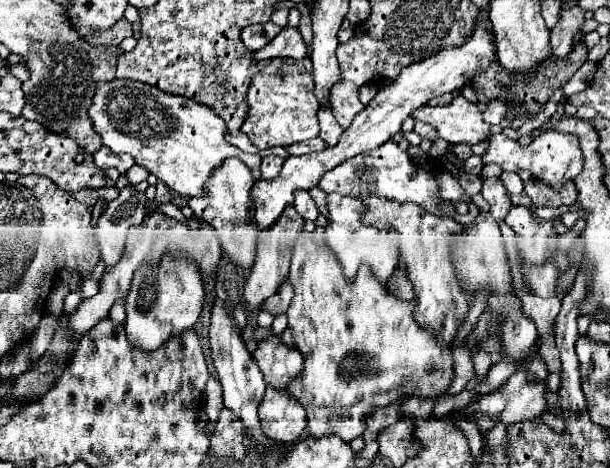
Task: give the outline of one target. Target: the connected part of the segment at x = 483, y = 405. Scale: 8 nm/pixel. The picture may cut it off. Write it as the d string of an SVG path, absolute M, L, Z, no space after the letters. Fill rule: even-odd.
M532 358L532 362L528 362L528 366L522 366L516 374L512 374L500 388L492 390L490 394L486 396L480 396L472 406L460 410L458 414L464 416L466 420L474 420L478 430L484 434L488 430L492 430L498 422L510 426L510 424L516 424L516 422L524 422L524 420L532 420L536 416L540 416L544 410L546 410L546 400L544 400L544 394L546 394L546 380L548 378L548 370L546 370L546 364L542 362L542 358ZM532 372L540 378L540 386L532 386L532 382L526 380L526 374Z

